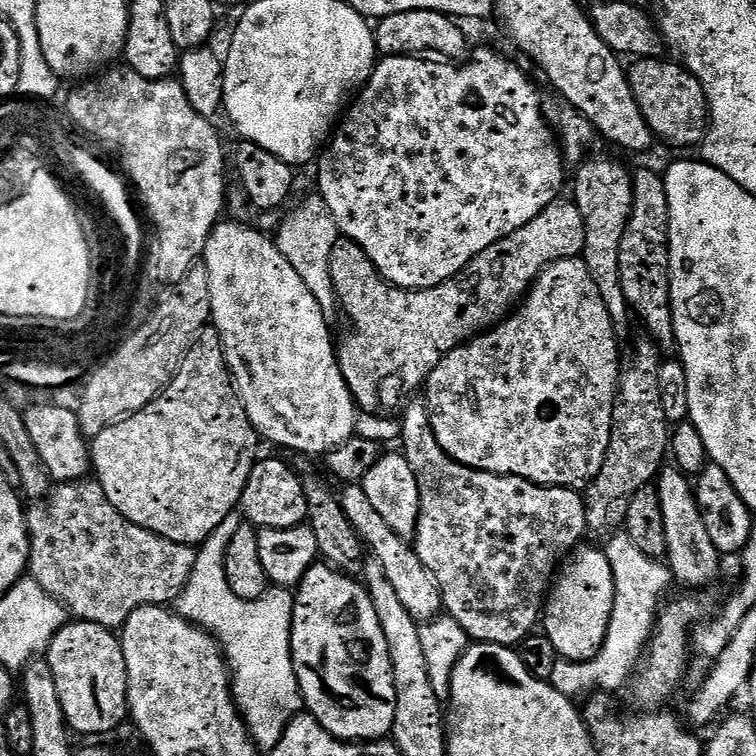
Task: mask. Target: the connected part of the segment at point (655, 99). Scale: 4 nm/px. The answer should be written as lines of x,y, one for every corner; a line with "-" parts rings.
640,58
635,61
633,68
627,69
626,75
628,85
638,102
638,110
646,118
648,128
657,141
665,140
668,144
673,144
676,148
692,148
700,146
704,142
704,137
708,132
709,121
706,117
709,115
708,99
704,93
704,87
700,84
700,79
687,68
683,63
676,62
671,64
665,58

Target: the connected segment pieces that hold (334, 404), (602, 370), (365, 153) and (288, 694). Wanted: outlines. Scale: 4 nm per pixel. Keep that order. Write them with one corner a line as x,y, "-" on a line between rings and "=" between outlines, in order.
221,222
213,228
210,235
208,235
208,241
204,247
204,255
202,257
202,266
208,272
208,289
210,290
210,306
212,307
212,318
211,323
218,330
220,335
220,341
224,347
224,357
228,363
228,370
232,373
232,382
236,385
236,395
240,397
242,406
246,410
246,414
250,418
250,422
256,428
257,437
269,440
272,444
277,444
280,448
289,448
292,452
305,452
308,456
320,456
323,457
330,450
334,450
346,442
356,431
356,421
358,419
358,405
352,398
352,392
348,388
348,383
342,378
342,370
340,369
340,363
336,360
336,349
337,345
334,343
334,336
332,340
332,332
328,329
330,324
329,317
322,314
322,306
318,306
318,298
314,298
314,294
310,294
310,289
306,287
306,282
302,282
302,278
298,278
298,270
294,270
294,266
290,266
290,262
286,262
286,258
282,254
282,250
278,250
275,239
267,231
261,230
259,227
247,228
244,224
227,224
227,222
=
583,259
556,260
540,272
538,279
532,283
522,303
499,324
487,329
483,334
473,336
467,344
461,344
434,366
426,381
426,403
430,426
434,430
434,438
438,438
438,446
450,458
454,458
462,466
470,466
474,470
482,470
499,476
517,476
535,484
544,484
548,488
583,489
602,470
602,462
606,458
606,450
610,446
612,433
612,411
616,387
620,381
622,348
618,345
618,337
610,322
610,310
606,310
606,302
602,302
602,294
598,294
598,286
594,286
594,278
590,278
590,270
=
480,48
475,52
476,49
467,62
460,63
418,56
384,56
373,67
372,77
359,89
358,95
343,113
338,127
331,133
326,147
319,153
320,169
316,172
316,180
320,183
318,195
330,210
339,235
345,240
354,241
380,271
382,279
395,288
433,288
454,278
475,256
482,254
482,250
514,234
514,230
522,230
526,222
533,220
547,204
561,195
566,161
554,129
546,119
545,105
540,105
539,90
514,61
507,60
488,48
=
239,511
226,514
218,527
209,534
204,543
199,545
194,570
190,574
190,582
182,590
182,594
174,602
174,610
191,624
204,628
220,644
224,652
224,659
228,662
228,670
232,673
232,697
236,700
236,707
244,718
244,725
256,742
257,748
265,753
274,750
286,730
286,726
301,711
302,697
298,678
292,661
292,605
294,596
289,589
279,586
273,587
265,596
257,600
238,598
234,590
230,590
230,582
226,582
224,559
226,546
230,546
230,538
238,531
242,523

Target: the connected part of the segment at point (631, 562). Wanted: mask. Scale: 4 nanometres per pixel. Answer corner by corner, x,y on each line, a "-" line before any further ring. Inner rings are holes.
613,535
607,541
609,544
606,544
610,570
614,574
614,610
610,614
610,626
606,630
604,645
598,650
598,654
594,654
594,658
589,660
556,663
550,677
550,683
563,696
569,698
577,698
576,696
580,695
583,697
584,688
592,687
616,694
624,683
624,687
629,683
634,669
645,655
648,641
652,639
658,613
662,608
660,599
663,598
664,591
674,584
672,571
669,570
667,563
661,562
657,557
642,554
642,550
638,550
638,546
630,542
628,535
616,535

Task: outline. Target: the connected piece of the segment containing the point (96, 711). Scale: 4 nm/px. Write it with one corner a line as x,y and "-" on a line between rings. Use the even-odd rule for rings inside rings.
73,619
54,634
50,642
46,659
54,674
58,699
64,711
67,725
73,733
88,735
88,738
100,738
103,732
112,732
128,715
128,679
126,678
126,658
122,658
120,637
113,629
104,628
89,620

